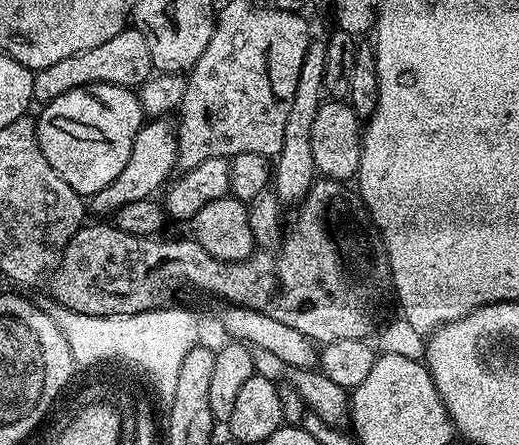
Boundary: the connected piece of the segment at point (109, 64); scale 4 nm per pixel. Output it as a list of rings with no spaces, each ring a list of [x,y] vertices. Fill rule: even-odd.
[[[127,28],[112,36],[112,40],[100,44],[100,48],[88,48],[88,52],[68,56],[68,60],[60,60],[56,64],[48,64],[48,68],[35,70],[32,84],[34,102],[45,104],[56,100],[56,96],[64,96],[64,92],[72,92],[72,88],[91,86],[97,82],[141,88],[151,78],[153,70],[154,62],[150,59],[144,36],[140,36],[136,29]]]

